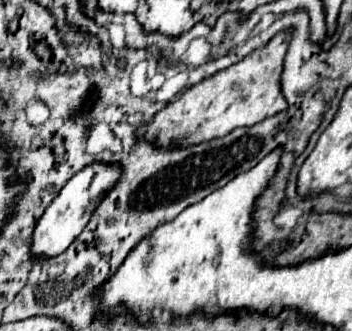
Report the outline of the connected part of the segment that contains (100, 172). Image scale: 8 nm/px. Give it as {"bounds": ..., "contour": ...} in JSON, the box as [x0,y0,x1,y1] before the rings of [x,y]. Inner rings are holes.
{"bounds":[33,162,123,256],"contour":[[[91,162],[83,170],[79,170],[57,194],[57,198],[49,204],[43,218],[39,220],[33,234],[33,254],[35,256],[57,256],[69,248],[69,244],[83,232],[93,210],[105,198],[107,190],[111,190],[123,174],[123,166],[119,162]]]}

